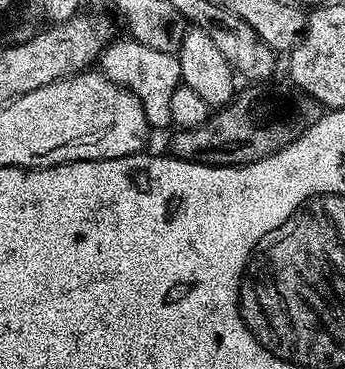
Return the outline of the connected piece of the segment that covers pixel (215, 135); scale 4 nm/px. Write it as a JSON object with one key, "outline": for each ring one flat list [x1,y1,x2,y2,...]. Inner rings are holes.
{"outline":[[273,84,246,85,246,90,238,89,233,101,220,107,199,128,174,129,169,142,172,157,204,166,245,166,279,152,321,119,323,107,309,94,288,85,278,90,269,85]]}

